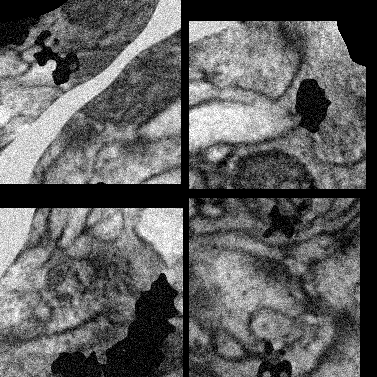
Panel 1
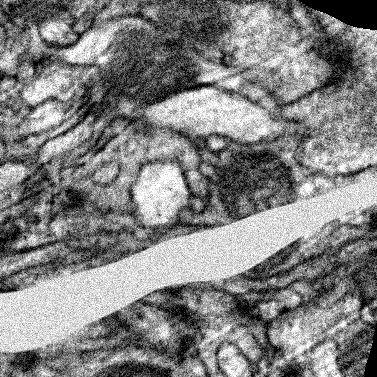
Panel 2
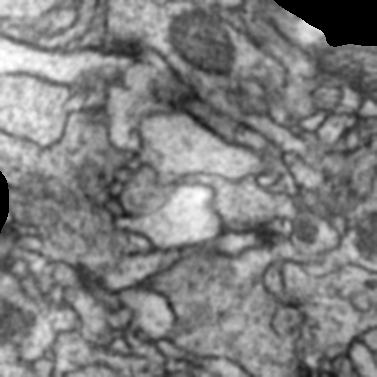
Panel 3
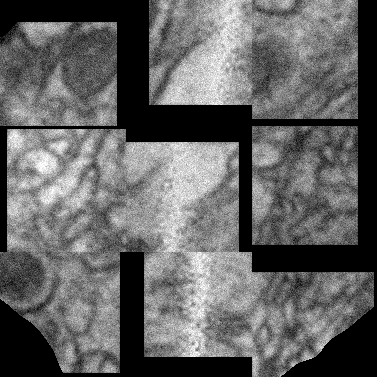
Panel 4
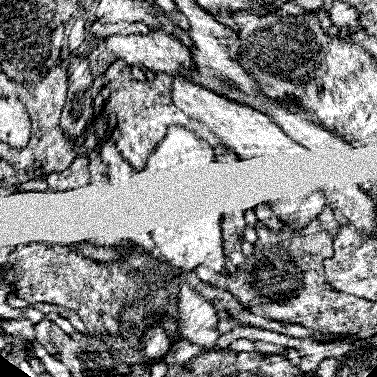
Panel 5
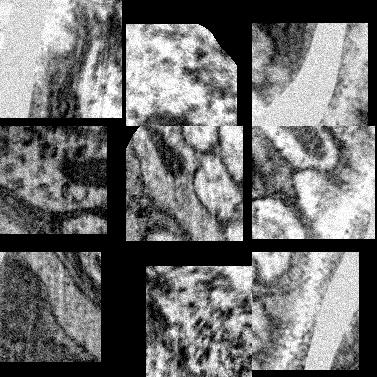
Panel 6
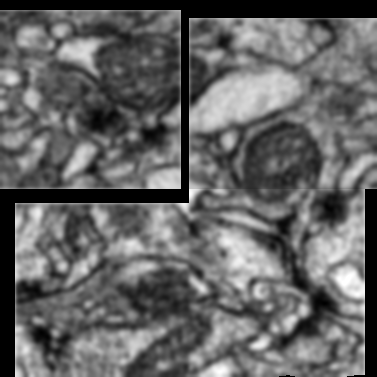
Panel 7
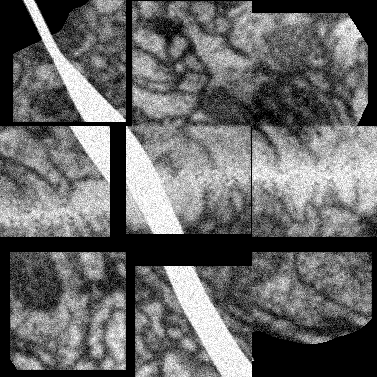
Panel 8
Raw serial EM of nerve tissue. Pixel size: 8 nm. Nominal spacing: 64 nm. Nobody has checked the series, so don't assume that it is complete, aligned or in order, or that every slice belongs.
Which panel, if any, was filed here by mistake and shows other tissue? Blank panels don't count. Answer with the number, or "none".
6

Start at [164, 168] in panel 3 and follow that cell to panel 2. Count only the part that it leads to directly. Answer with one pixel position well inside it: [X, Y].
[221, 112]

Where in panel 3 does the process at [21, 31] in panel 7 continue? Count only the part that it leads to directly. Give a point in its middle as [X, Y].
[352, 98]

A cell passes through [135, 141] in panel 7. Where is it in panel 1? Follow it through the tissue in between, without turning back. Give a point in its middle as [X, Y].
[110, 151]

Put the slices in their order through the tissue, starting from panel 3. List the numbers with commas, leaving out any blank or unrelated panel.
3, 4, 5, 8, 2, 1, 7

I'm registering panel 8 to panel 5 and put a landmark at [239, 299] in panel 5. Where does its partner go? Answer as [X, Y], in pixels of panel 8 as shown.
[216, 293]

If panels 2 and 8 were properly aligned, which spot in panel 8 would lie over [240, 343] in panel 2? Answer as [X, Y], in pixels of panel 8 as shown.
[140, 340]

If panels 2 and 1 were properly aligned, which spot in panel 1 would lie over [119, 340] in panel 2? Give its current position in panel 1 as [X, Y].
[168, 364]

